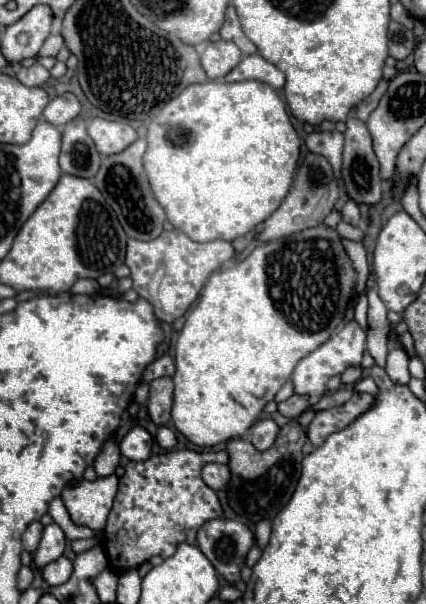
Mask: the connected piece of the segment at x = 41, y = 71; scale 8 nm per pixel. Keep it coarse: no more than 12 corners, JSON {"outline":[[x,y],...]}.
{"outline":[[40,63],[20,67],[16,77],[28,87],[44,85],[50,73]]}

